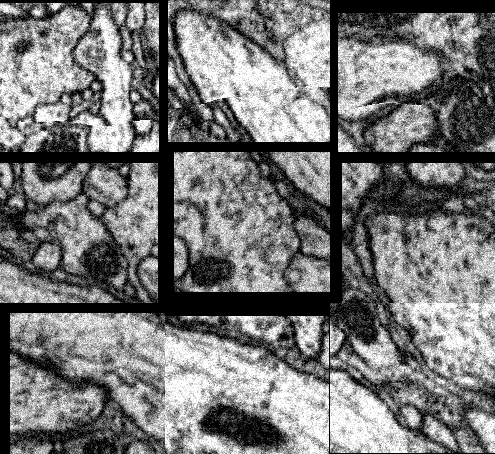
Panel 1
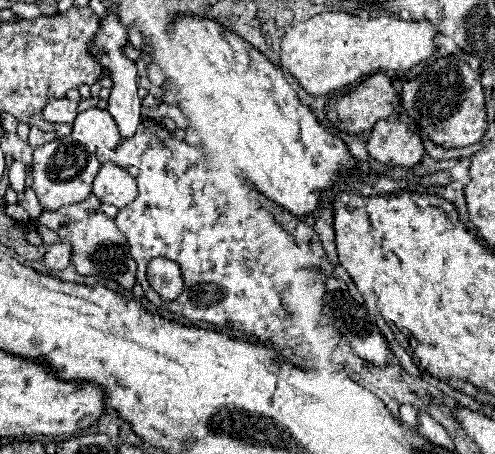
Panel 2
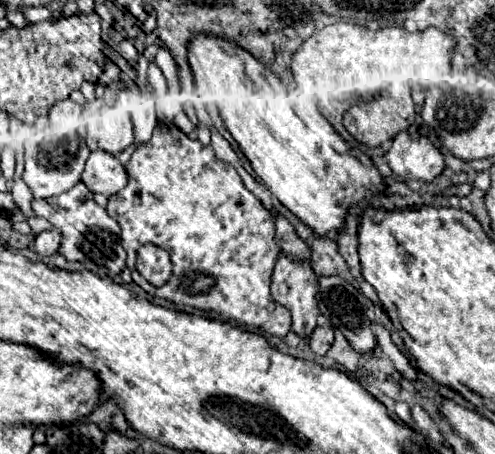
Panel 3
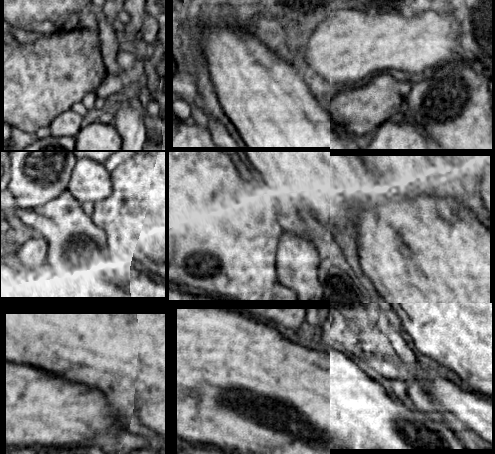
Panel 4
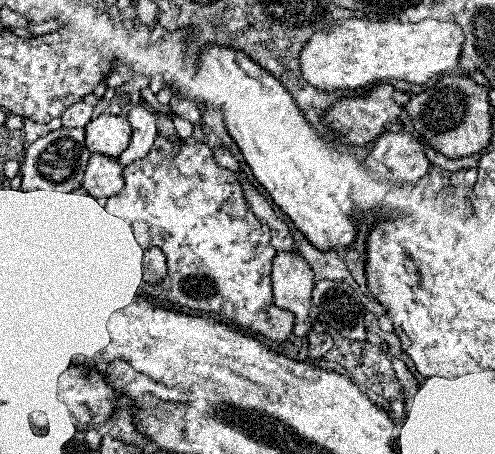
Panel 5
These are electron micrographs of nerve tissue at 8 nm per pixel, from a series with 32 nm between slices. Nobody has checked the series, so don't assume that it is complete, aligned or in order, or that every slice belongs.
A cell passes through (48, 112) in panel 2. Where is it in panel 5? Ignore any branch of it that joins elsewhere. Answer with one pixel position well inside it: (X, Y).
(78, 116)

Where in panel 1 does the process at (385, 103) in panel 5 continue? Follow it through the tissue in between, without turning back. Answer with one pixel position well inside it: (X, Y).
(412, 122)

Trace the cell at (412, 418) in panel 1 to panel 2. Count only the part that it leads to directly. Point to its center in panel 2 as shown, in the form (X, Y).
(408, 413)

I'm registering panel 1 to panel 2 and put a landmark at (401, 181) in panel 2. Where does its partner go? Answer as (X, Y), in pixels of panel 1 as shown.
(439, 203)

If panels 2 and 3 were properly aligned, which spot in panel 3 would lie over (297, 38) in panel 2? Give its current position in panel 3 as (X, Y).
(306, 51)

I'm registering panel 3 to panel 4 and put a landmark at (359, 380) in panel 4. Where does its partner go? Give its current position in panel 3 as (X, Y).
(360, 399)

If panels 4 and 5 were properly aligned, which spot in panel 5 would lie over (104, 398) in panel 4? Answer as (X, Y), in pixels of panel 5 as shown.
(101, 381)

